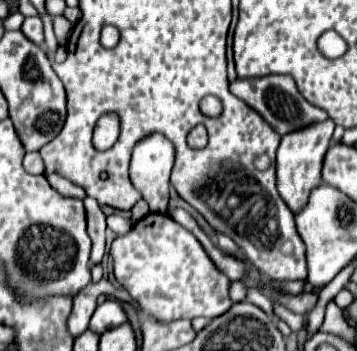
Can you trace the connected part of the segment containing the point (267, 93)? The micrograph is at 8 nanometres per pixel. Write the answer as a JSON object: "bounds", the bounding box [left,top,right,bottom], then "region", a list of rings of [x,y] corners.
{"bounds":[231,75,329,135],"region":[[[267,75],[263,79],[249,79],[249,81],[237,79],[235,83],[231,83],[231,93],[235,93],[251,109],[255,109],[279,135],[287,135],[291,131],[305,129],[305,127],[309,127],[313,123],[321,123],[323,119],[329,117],[323,109],[313,107],[311,103],[307,103],[303,99],[303,95],[299,95],[295,81],[289,75]]]}

